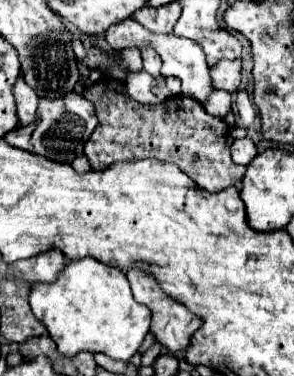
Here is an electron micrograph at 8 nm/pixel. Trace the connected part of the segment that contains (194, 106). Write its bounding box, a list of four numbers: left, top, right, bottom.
[84,77,246,191]

